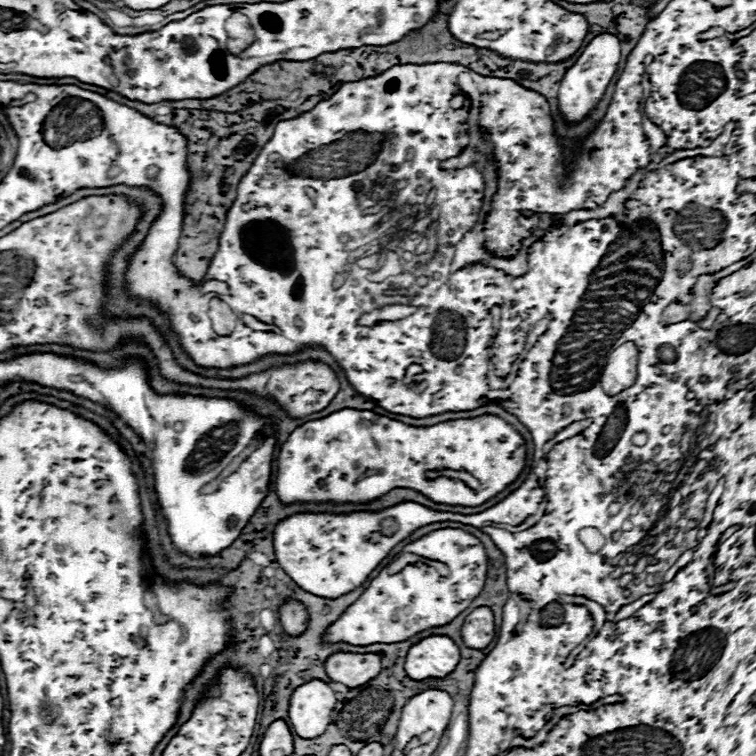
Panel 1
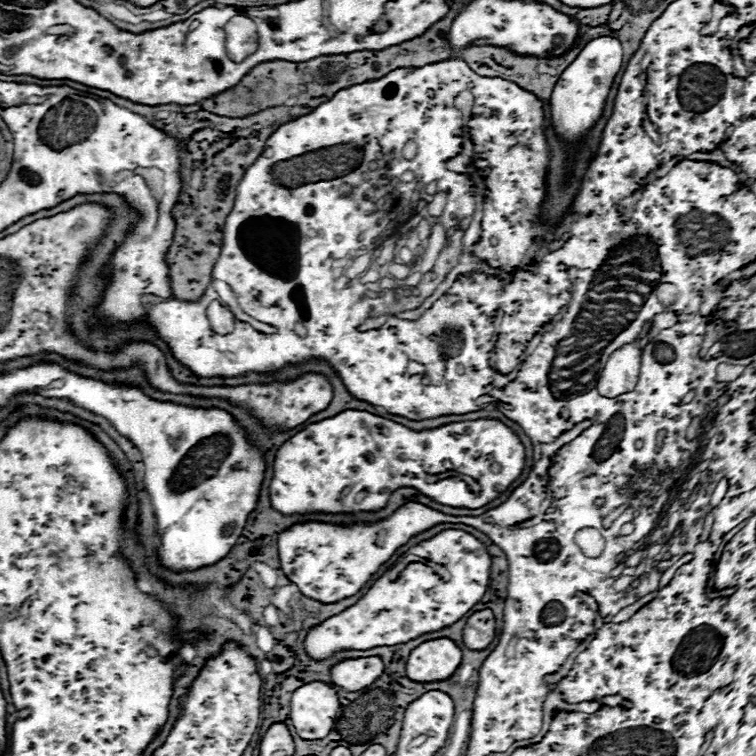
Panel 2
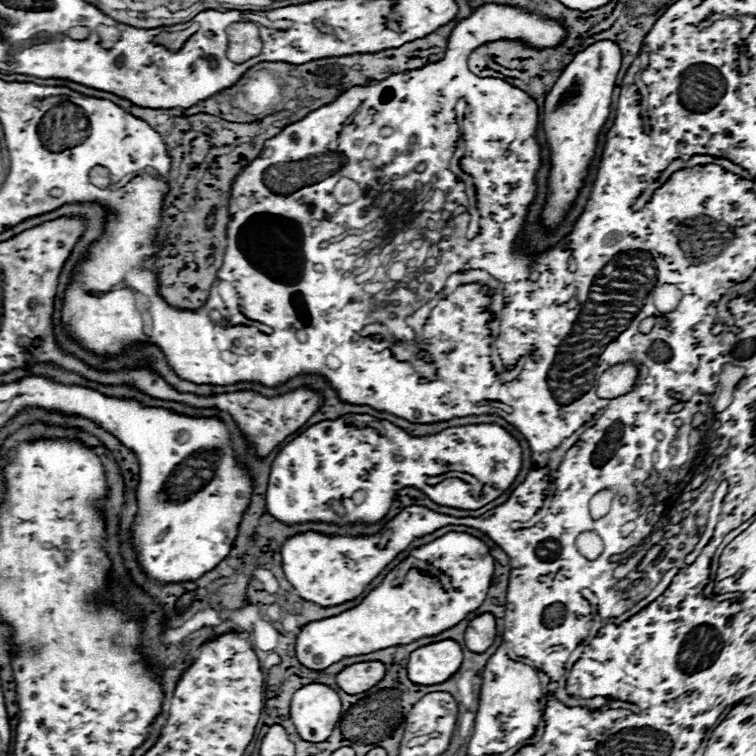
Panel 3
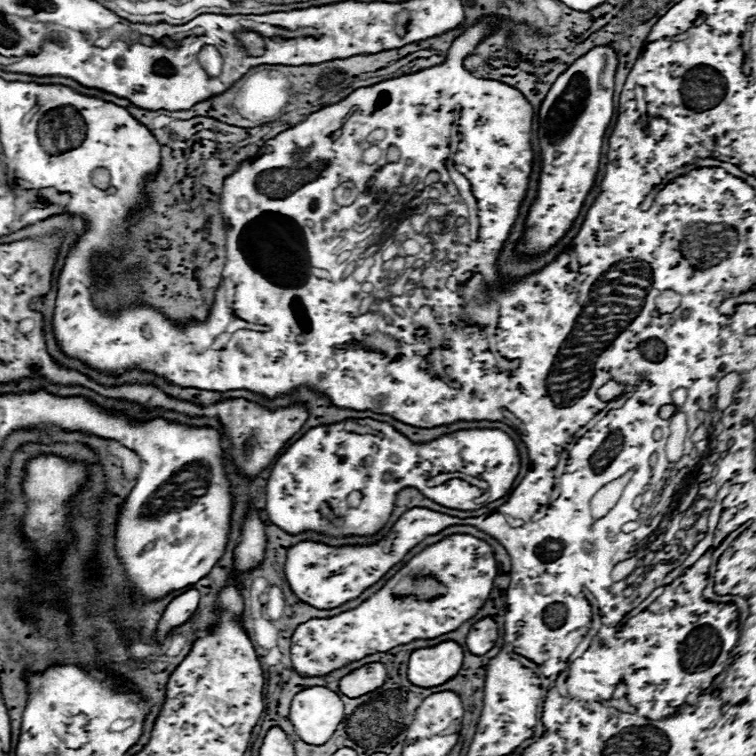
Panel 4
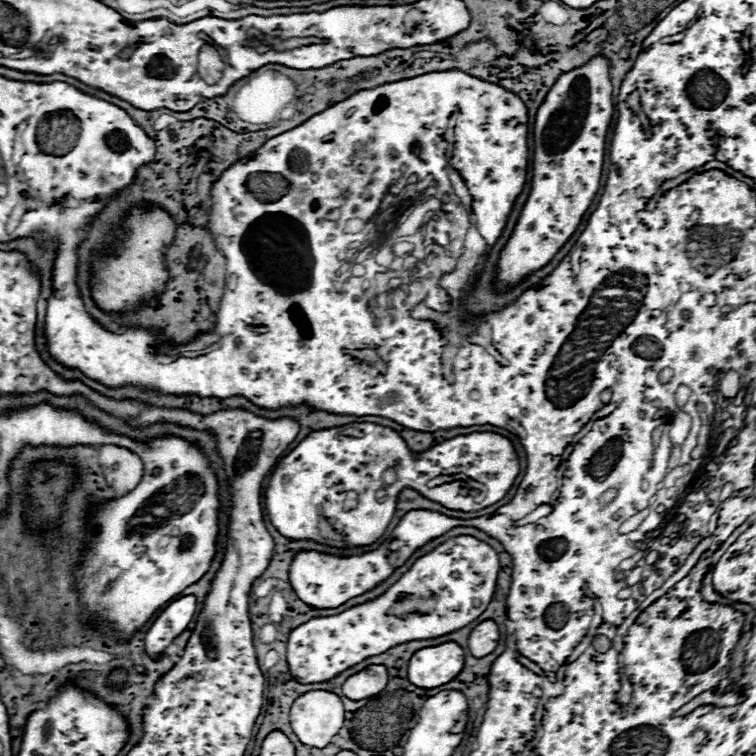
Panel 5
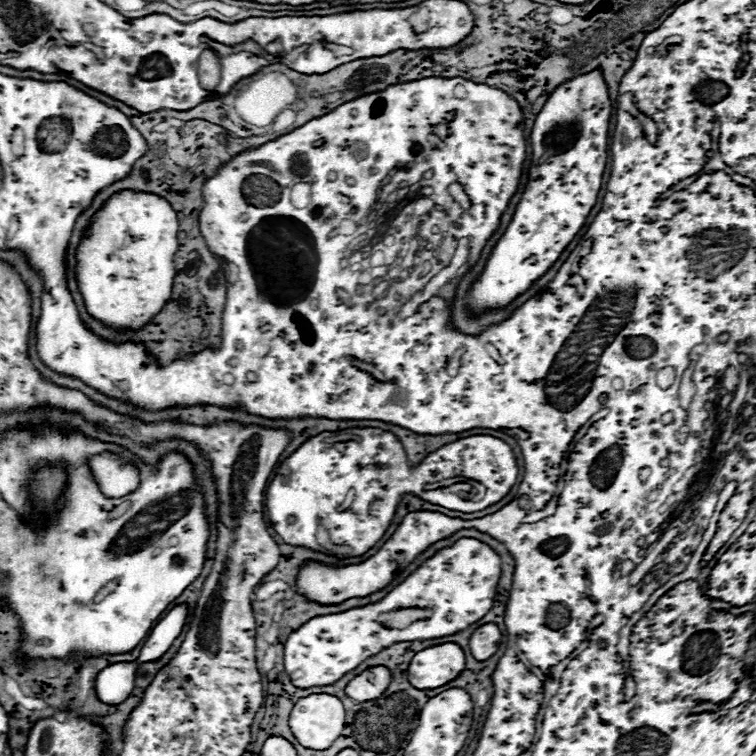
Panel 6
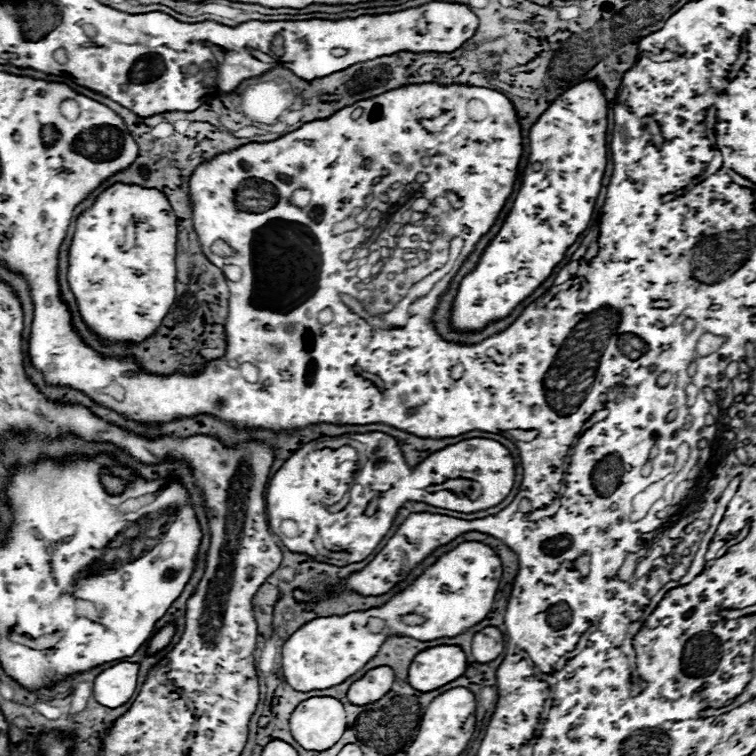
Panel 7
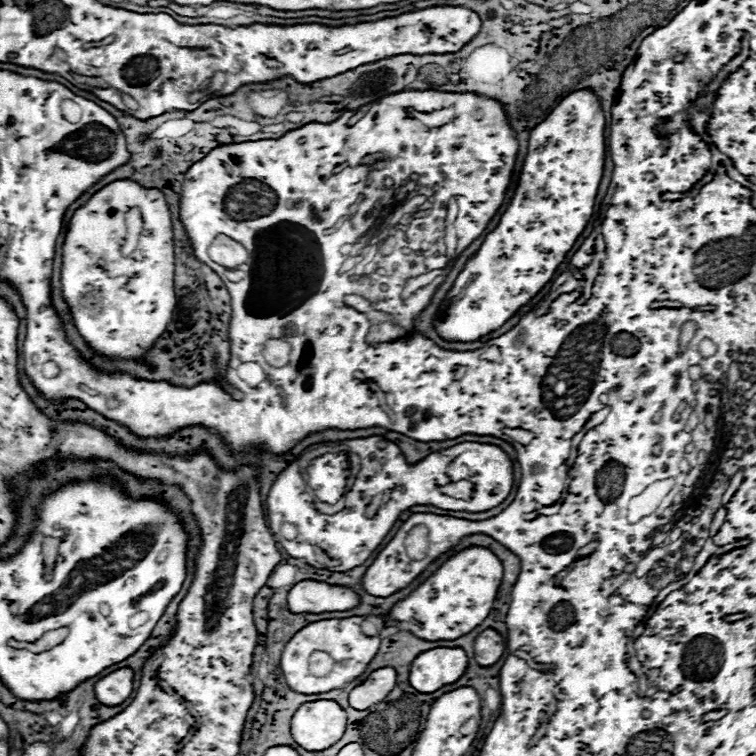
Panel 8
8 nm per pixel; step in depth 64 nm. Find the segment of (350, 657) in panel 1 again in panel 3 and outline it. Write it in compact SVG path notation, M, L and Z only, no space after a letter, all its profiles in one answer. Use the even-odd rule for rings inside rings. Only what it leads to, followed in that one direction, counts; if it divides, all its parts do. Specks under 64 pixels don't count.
M362 662L362 664L344 668L336 676L336 684L346 694L360 694L376 686L384 678L384 674L386 674L386 668L382 662Z

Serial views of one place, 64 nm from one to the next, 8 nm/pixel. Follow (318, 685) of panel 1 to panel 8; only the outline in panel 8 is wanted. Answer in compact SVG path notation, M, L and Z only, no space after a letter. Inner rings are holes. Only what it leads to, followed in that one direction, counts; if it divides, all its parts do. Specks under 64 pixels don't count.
M334 700L302 704L290 722L292 738L310 752L320 752L336 744L346 730L346 712Z

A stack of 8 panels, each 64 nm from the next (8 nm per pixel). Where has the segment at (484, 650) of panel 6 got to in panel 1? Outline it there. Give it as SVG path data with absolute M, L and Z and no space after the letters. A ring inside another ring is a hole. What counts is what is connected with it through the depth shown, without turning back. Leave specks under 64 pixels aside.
M486 606L476 608L462 626L462 640L468 648L482 650L494 640L494 616Z

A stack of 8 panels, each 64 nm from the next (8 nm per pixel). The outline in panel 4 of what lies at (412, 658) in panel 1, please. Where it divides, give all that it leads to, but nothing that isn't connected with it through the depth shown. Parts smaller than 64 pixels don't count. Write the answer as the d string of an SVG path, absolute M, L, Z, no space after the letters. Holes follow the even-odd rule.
M452 640L430 648L418 648L408 662L408 680L420 688L440 686L460 672L462 658L462 646Z

